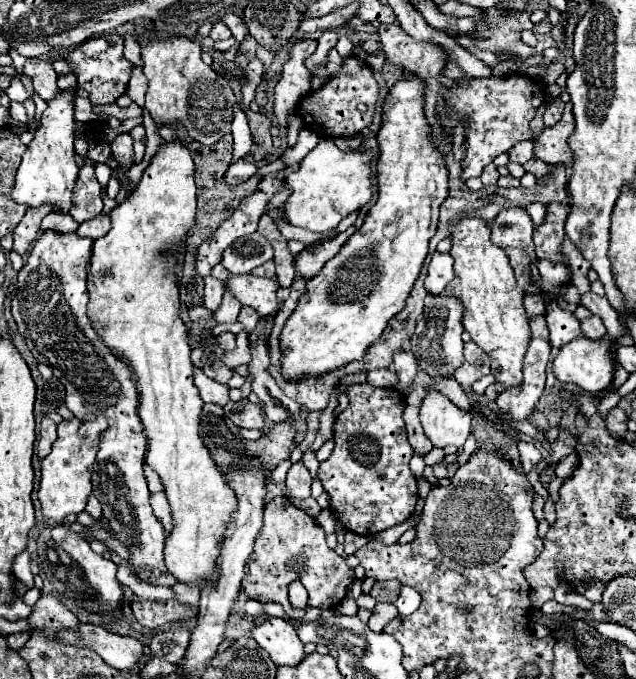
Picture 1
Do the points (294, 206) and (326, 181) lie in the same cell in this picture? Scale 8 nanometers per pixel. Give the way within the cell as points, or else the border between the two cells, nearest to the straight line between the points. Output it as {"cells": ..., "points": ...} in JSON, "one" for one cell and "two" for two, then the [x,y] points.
{"cells":"one","points":[[298,202]]}

